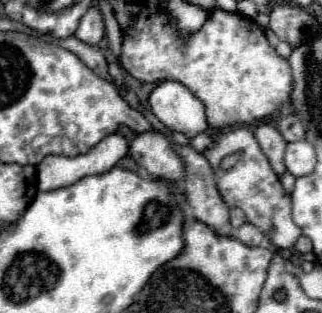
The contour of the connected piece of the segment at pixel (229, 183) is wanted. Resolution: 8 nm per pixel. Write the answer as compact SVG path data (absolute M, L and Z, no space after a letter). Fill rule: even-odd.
M233 128L227 132L219 132L215 136L215 146L205 150L203 154L217 174L217 186L219 186L223 200L231 208L233 206L241 208L247 216L247 222L257 226L263 234L267 234L271 238L273 246L277 246L279 250L293 248L297 238L301 236L301 228L291 218L291 196L283 190L279 176L273 172L267 156L259 148L253 132L249 132L249 128ZM235 152L241 152L241 160L233 168L223 170L219 166L221 160Z

